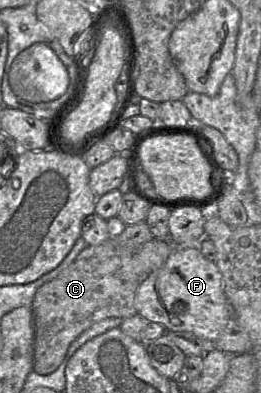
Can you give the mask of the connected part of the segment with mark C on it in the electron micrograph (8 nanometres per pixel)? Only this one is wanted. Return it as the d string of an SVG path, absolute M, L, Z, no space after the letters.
M146 222L128 225L117 237L109 237L99 245L88 245L56 278L38 288L31 304L35 327L33 370L40 375L53 373L64 360L70 344L95 322L105 318L127 318L137 314L135 295L139 280L122 280L116 273L122 261L128 261L145 243L154 239Z

